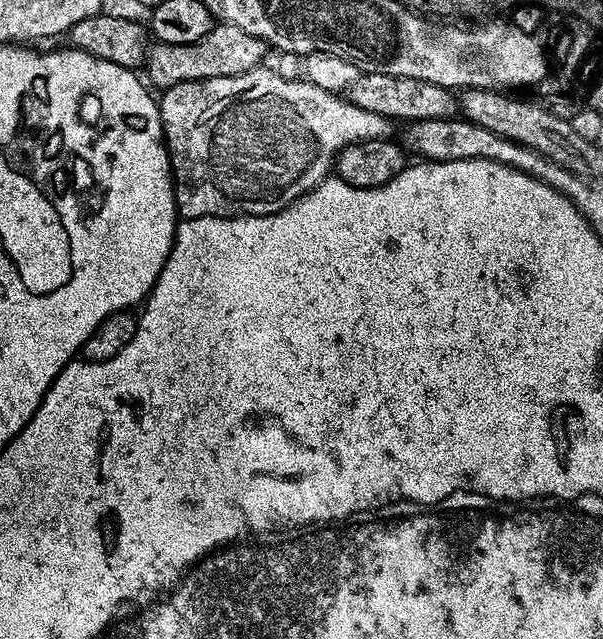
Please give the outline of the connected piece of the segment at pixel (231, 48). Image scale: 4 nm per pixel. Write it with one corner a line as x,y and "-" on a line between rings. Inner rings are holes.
220,22
206,34
206,38
198,38
198,42
153,43
147,51
146,80
153,89
163,90
178,86
182,82
241,76
265,63
264,52
266,53
266,45
263,40
254,38
254,34
248,34
246,30
238,30
238,26

